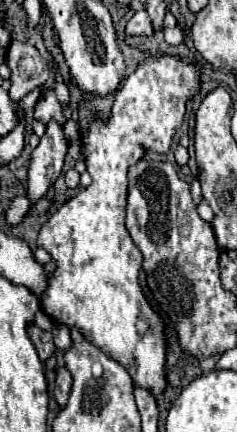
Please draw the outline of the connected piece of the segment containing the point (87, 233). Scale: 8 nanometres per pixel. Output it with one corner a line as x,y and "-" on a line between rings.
161,56
155,60
147,60
131,76
127,76
123,88
119,88
119,92
115,94
109,124
95,120
89,128
89,134
83,138
87,172
91,174
93,182
83,192
67,200
67,204
63,204
47,220
47,224
43,224
37,236
37,246
47,250
53,262
57,264
53,276
47,280
47,288
39,298
43,312
57,324
77,328
87,342
95,344
107,356
121,362
129,370
137,386
143,386
153,394
163,392
167,384
163,378
167,346
165,346
163,322
147,304
141,286
137,282
143,256
125,228
127,170
129,166
133,166
143,158
143,148
151,148
155,152
169,150
173,134
183,122
185,104
197,92
199,92
199,70
193,64
185,64
175,56

